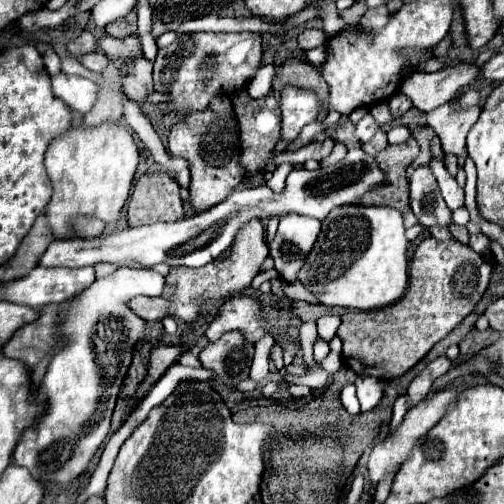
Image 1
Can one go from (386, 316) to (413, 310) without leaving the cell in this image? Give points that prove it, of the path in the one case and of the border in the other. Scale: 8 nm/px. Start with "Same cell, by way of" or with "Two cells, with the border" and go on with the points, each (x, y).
Same cell, by way of (400, 313)

